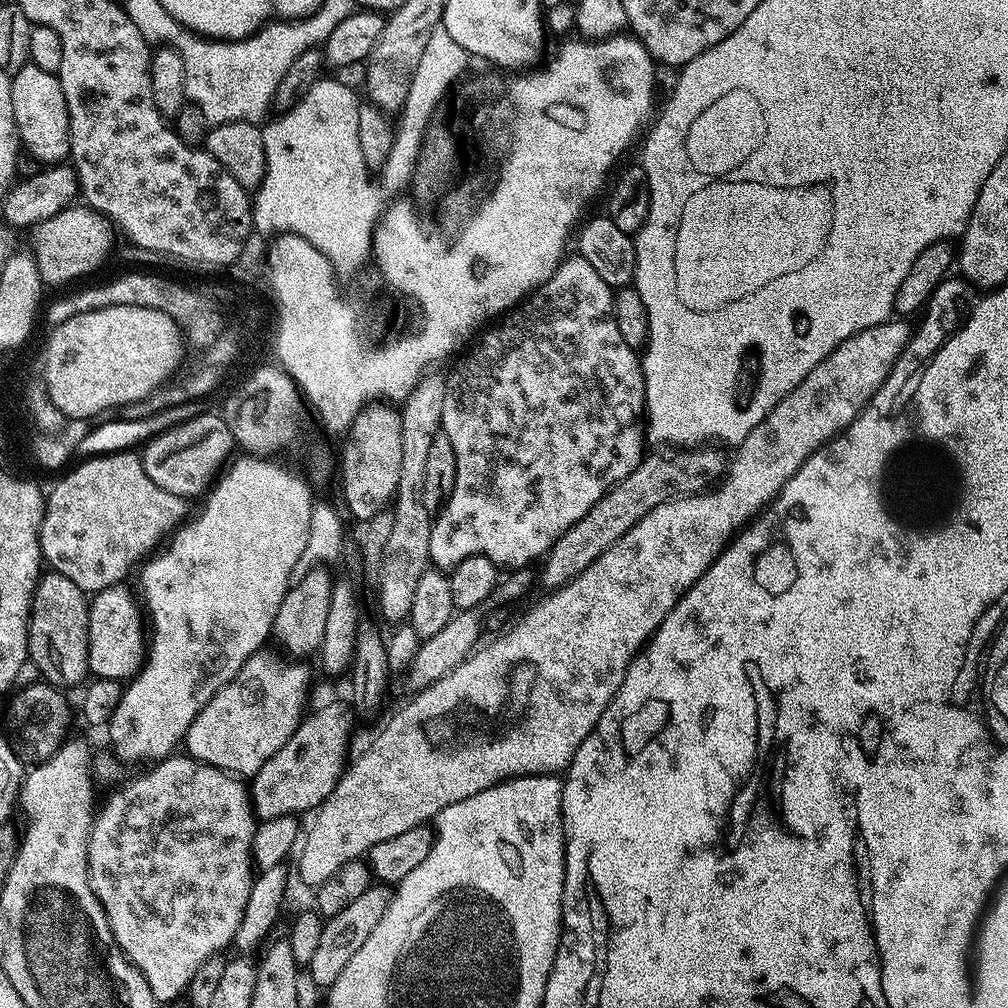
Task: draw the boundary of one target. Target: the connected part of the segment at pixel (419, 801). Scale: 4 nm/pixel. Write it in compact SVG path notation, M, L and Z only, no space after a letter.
M889 318L878 326L867 328L843 340L837 348L832 349L831 354L822 358L822 362L818 362L818 366L814 366L814 370L810 370L810 374L806 374L806 378L802 378L802 382L798 382L794 390L790 390L790 394L786 394L786 398L782 398L782 402L778 402L768 411L766 418L762 418L762 422L758 422L758 426L754 426L750 434L746 434L744 441L735 449L736 457L733 460L731 457L722 479L715 487L701 492L699 496L677 496L670 502L662 502L662 506L654 506L650 514L646 514L638 523L630 526L630 530L626 530L626 534L622 534L622 538L618 538L618 542L614 542L614 546L610 546L590 567L582 570L568 584L549 591L546 595L548 597L538 601L525 614L524 620L518 622L516 620L503 634L489 639L492 641L485 648L477 647L468 659L463 660L454 670L450 670L450 674L438 678L438 682L434 682L429 688L415 693L409 704L402 705L389 718L388 725L373 738L372 745L356 761L353 759L345 767L332 793L321 802L319 808L315 809L311 817L312 825L309 828L307 825L298 848L298 855L295 857L296 872L300 875L301 882L309 884L309 889L315 890L322 882L326 882L326 878L330 878L330 874L334 874L334 870L338 870L338 866L346 866L346 862L361 859L378 842L386 842L386 838L395 838L406 830L414 830L414 826L419 824L427 825L435 821L438 813L446 806L454 806L454 802L462 802L462 798L470 798L470 794L478 794L495 784L512 779L513 776L551 776L563 773L574 758L578 746L582 746L582 742L594 730L598 718L602 718L606 706L610 706L618 686L622 686L622 678L626 678L626 670L633 656L648 643L657 626L666 618L666 614L670 614L670 610L685 596L690 586L694 586L694 582L698 582L698 578L706 574L706 570L716 557L728 547L733 535L771 504L782 486L804 465L806 458L810 458L810 454L817 452L823 444L827 444L838 433L848 428L856 415L870 403L872 395L880 389L882 382L886 382L894 362L898 362L902 350L908 345L908 339L912 337L914 328L908 323L909 321L904 318Z

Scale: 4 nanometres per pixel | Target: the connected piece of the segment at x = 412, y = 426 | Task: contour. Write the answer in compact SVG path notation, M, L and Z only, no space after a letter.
M425 374L414 386L410 395L402 401L399 409L402 426L402 467L398 469L398 486L394 503L390 511L394 518L394 527L390 530L390 538L382 554L382 566L378 578L374 581L376 596L380 599L380 612L391 622L405 621L411 614L411 603L414 590L417 589L418 578L429 567L428 551L430 550L430 530L433 517L426 510L420 497L426 458L434 434L442 429L442 398L444 397L445 377Z

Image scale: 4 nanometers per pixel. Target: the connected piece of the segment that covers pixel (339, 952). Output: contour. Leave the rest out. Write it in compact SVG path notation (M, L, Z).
M370 886L366 890L366 894L354 898L354 902L350 902L350 906L346 906L343 910L338 910L338 914L329 916L324 920L322 939L318 941L314 958L310 958L310 962L306 965L306 972L312 975L313 982L321 990L331 988L335 980L341 979L347 973L344 971L347 970L348 963L359 952L361 955L365 951L370 934L374 930L374 926L378 926L389 899L390 892L387 887Z

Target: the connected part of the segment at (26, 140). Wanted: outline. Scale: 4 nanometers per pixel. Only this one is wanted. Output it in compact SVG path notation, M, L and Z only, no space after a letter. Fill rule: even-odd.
M29 62L22 66L22 70L11 73L11 78L14 122L23 151L29 152L34 159L41 160L39 163L44 166L67 161L70 156L68 107L62 94L59 75L42 70Z

